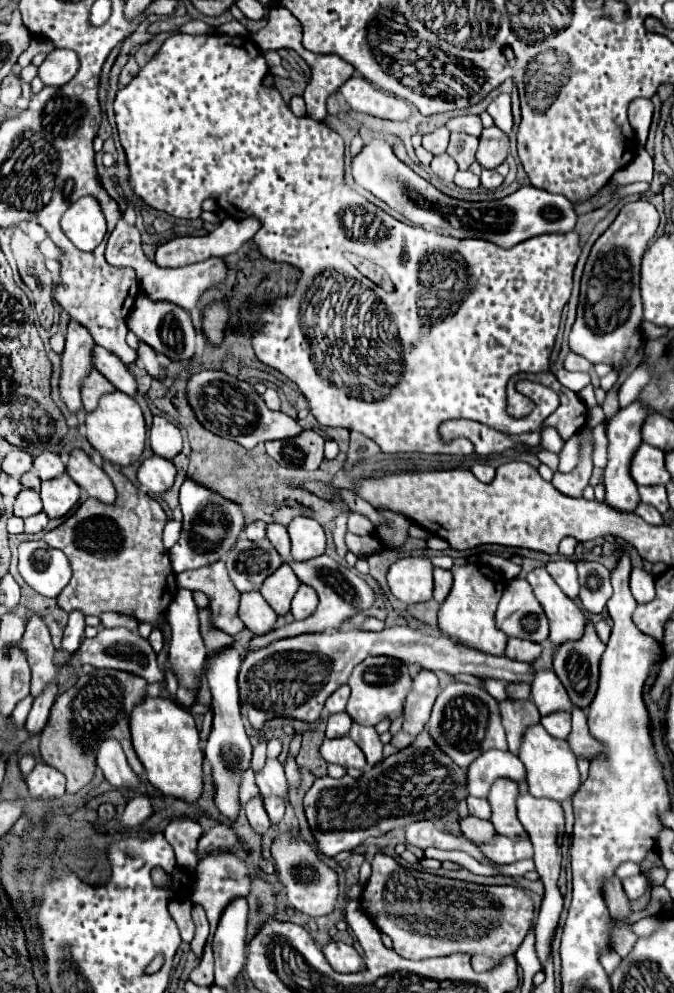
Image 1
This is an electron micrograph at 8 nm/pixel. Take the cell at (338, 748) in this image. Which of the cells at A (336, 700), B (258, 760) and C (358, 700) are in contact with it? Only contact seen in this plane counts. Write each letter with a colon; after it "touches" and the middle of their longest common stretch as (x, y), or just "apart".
A: apart
B: apart
C: apart

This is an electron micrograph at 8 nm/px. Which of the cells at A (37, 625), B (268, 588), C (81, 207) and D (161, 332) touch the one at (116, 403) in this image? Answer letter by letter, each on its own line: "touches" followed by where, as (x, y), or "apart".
A: apart
B: apart
C: apart
D: apart

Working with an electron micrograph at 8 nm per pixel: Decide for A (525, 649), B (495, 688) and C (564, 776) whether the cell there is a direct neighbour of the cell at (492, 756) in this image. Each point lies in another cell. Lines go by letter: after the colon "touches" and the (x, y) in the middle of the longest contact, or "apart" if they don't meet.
A: apart
B: apart
C: touches (523, 765)

